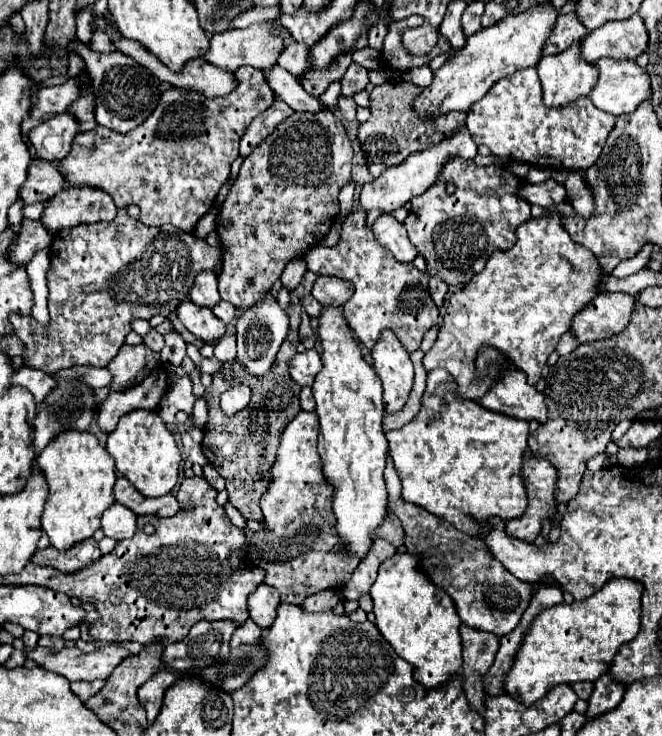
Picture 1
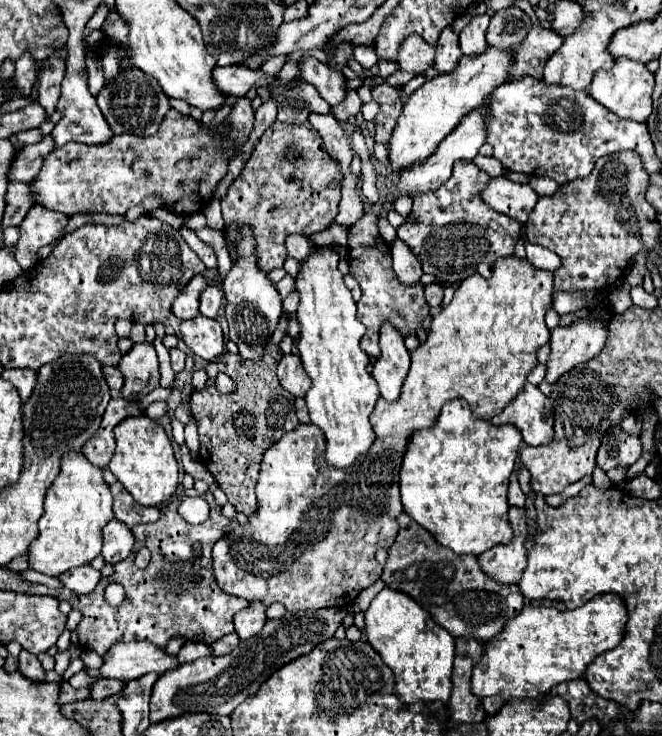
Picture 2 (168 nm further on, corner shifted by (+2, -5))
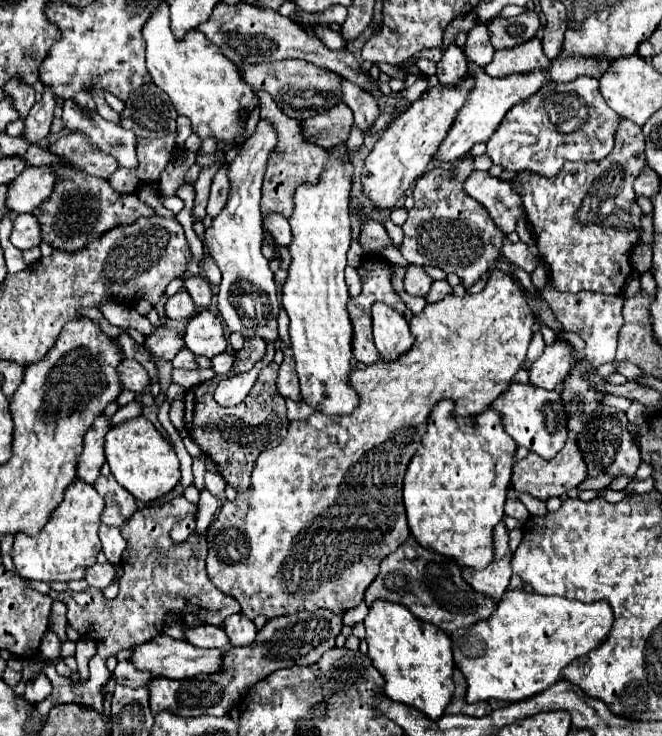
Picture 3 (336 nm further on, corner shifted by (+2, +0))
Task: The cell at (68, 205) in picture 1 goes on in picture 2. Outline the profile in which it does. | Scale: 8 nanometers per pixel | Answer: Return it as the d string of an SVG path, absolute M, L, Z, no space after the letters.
M34 205L20 225L20 239L16 243L16 259L24 271L36 261L36 251L44 245L52 245L68 225L70 217L60 211L50 211L42 205Z

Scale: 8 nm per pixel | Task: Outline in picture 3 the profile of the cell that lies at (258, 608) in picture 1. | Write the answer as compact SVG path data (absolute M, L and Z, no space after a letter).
M232 614L230 618L226 618L222 628L228 634L230 646L248 646L256 638L254 622L250 618L246 618L244 614Z

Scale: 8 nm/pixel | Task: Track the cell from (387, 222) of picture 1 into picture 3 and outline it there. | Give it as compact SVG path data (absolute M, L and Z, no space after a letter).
M408 266L406 268L406 278L404 278L404 286L406 286L406 292L410 296L426 296L430 286L432 286L432 278L424 272L422 266Z

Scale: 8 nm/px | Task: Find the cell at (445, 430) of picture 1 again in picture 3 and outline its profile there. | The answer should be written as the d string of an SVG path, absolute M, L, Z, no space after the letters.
M450 400L432 408L428 430L406 470L404 508L412 536L426 550L452 558L460 566L482 570L494 558L492 530L504 516L516 444L492 408L484 410L478 422L468 424L460 426L456 418L450 418Z

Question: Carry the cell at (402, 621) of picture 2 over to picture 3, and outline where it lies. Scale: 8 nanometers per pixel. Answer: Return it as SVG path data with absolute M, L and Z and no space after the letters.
M376 600L372 604L364 626L368 656L384 678L384 696L420 710L430 720L438 720L444 714L444 708L448 706L454 692L454 660L448 634L444 630L438 630L438 626L434 624L426 624L414 618L414 614L406 610L406 606L384 600Z

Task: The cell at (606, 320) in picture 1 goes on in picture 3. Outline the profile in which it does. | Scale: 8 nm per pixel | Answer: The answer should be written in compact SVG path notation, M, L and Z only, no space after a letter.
M556 340L552 346L546 346L544 354L530 364L530 382L532 386L554 390L556 384L566 380L566 374L574 366L574 346L564 340Z

